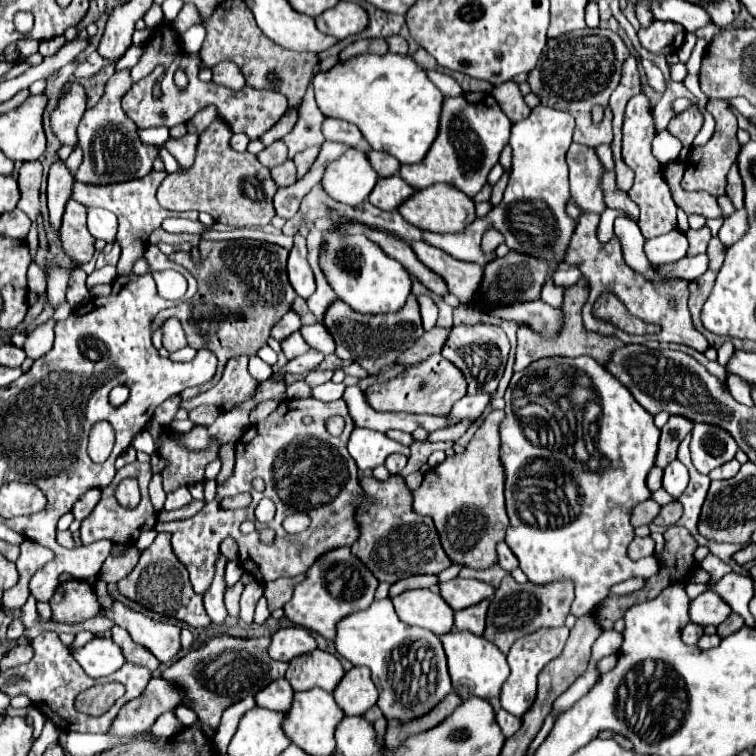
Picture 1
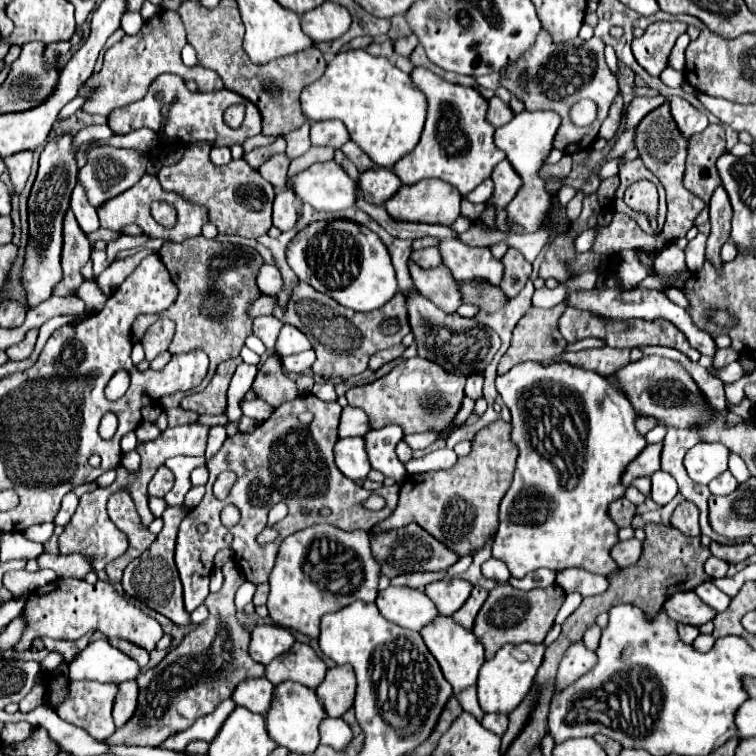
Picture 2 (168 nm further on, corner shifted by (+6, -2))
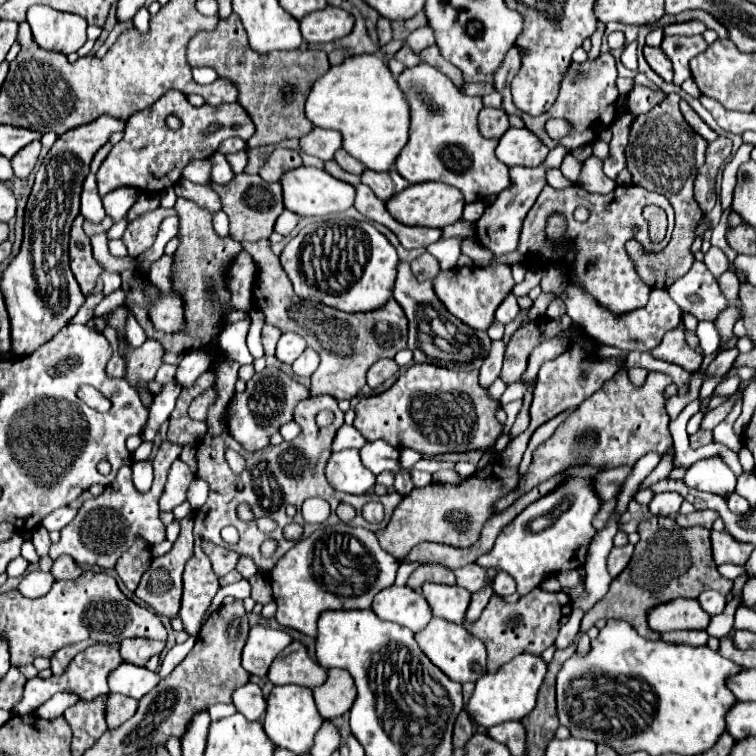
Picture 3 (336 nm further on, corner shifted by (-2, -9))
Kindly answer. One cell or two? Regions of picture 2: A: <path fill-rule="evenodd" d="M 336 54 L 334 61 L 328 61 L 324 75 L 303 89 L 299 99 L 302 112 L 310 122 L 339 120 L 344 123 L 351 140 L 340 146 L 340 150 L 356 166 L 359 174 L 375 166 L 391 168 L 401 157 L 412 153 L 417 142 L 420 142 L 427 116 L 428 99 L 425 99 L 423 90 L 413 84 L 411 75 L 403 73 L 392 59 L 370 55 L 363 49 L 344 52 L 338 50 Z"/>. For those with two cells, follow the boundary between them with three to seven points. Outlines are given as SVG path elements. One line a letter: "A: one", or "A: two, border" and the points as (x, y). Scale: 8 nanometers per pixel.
A: two, border (351, 140), (368, 155), (375, 165)

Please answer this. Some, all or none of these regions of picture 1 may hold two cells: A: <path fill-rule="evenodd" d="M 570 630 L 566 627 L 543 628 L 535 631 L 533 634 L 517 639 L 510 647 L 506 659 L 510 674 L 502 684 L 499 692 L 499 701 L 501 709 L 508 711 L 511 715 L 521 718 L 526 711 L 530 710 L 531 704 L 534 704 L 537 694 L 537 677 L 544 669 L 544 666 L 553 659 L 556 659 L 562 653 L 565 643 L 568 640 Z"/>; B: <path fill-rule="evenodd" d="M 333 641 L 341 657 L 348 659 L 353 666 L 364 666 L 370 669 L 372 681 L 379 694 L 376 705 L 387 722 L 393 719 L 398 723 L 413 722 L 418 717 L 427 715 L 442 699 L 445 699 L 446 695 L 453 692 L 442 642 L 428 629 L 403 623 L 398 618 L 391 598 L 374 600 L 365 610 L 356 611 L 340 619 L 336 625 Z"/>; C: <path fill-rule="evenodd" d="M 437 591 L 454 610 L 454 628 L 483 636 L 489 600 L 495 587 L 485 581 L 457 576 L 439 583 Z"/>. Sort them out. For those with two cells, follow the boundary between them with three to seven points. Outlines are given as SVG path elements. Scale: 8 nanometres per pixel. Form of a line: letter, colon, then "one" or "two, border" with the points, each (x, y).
A: one
B: one
C: two, border (489, 599), (484, 598), (479, 602), (454, 612)

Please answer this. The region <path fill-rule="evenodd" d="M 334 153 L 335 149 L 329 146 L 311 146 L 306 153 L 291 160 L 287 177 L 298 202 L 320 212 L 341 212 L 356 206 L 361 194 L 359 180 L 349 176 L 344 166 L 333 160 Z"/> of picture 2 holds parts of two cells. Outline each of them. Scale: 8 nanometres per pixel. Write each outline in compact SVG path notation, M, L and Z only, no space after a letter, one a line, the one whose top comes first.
M311 146L306 153L291 160L287 173L289 181L301 170L308 169L309 165L333 160L334 153L335 149L329 146Z
M335 160L318 162L301 170L289 183L298 202L310 205L320 212L341 212L356 206L360 196L360 185L357 178L349 176L344 166Z

